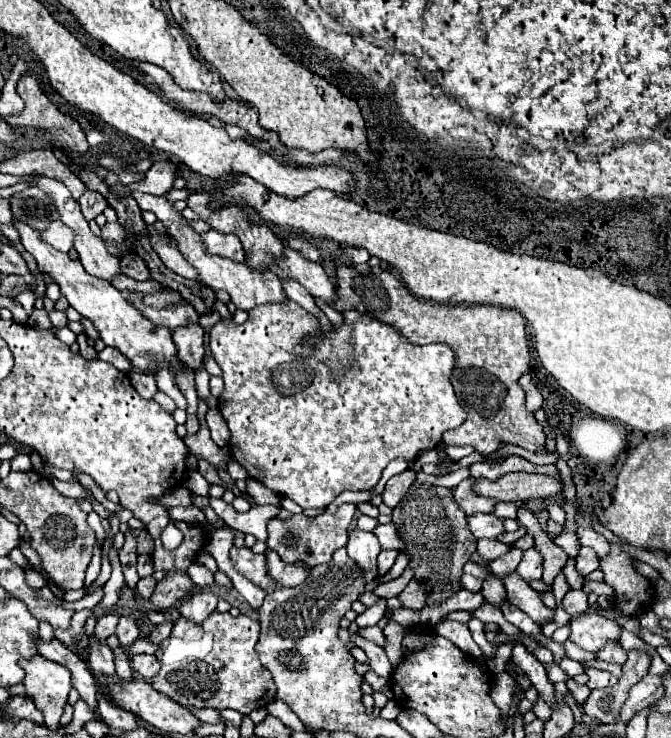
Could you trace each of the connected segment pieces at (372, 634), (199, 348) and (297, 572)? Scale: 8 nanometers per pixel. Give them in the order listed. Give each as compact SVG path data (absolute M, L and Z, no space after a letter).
M377 625L375 627L363 627L363 629L359 629L359 635L365 637L365 639L375 641L377 645L385 645L385 635L383 635L383 631Z
M189 323L187 327L179 327L179 331L173 333L173 343L179 351L179 359L191 369L203 367L203 327L199 323Z
M265 551L267 557L267 575L281 587L297 587L309 575L309 569L303 565L287 565L275 555L275 551Z

